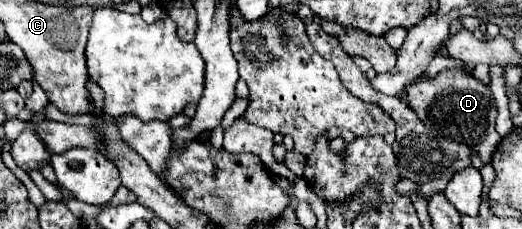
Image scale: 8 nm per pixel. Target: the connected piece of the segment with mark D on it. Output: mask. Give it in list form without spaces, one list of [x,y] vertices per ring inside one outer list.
[[[445,69],[437,77],[419,79],[417,83],[405,87],[405,95],[411,111],[415,111],[425,125],[435,127],[435,135],[439,135],[439,139],[465,143],[469,147],[469,155],[476,151],[485,165],[491,163],[495,147],[501,141],[501,135],[495,131],[495,99],[491,89],[477,81],[467,69]]]

